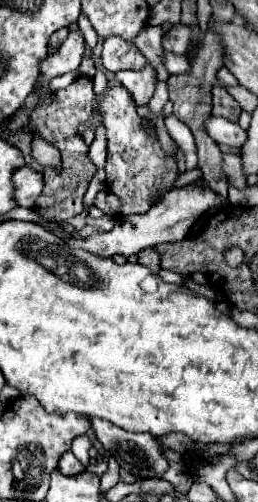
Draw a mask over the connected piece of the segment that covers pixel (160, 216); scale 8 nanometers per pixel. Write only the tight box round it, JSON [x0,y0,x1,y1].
[67,182,223,258]

